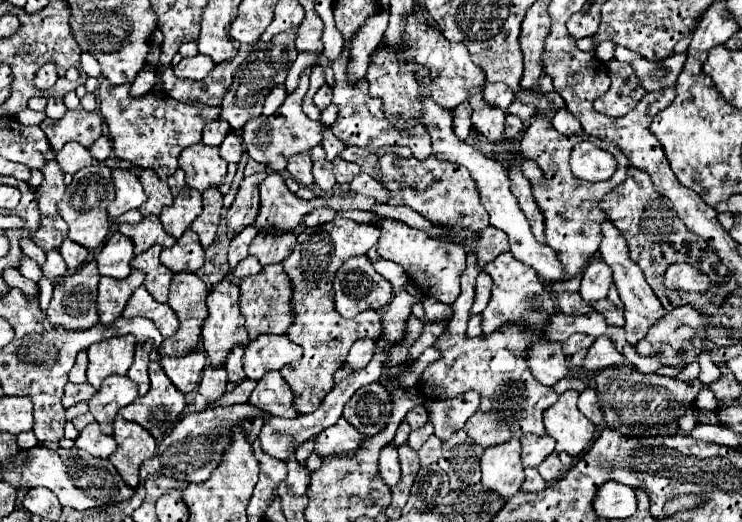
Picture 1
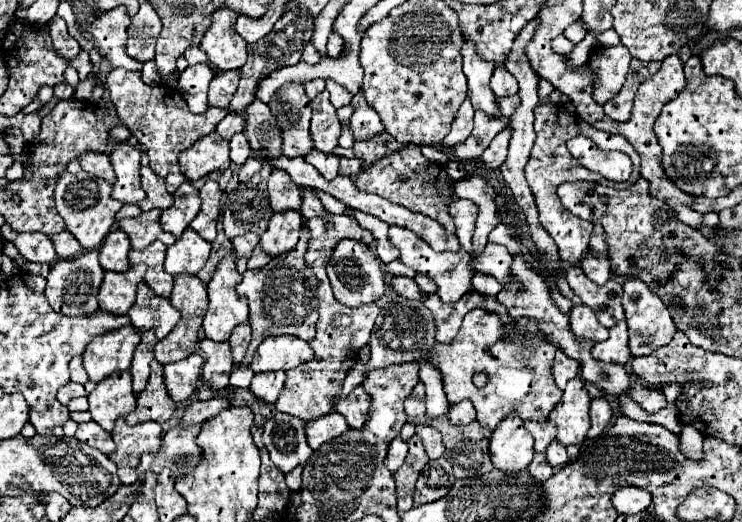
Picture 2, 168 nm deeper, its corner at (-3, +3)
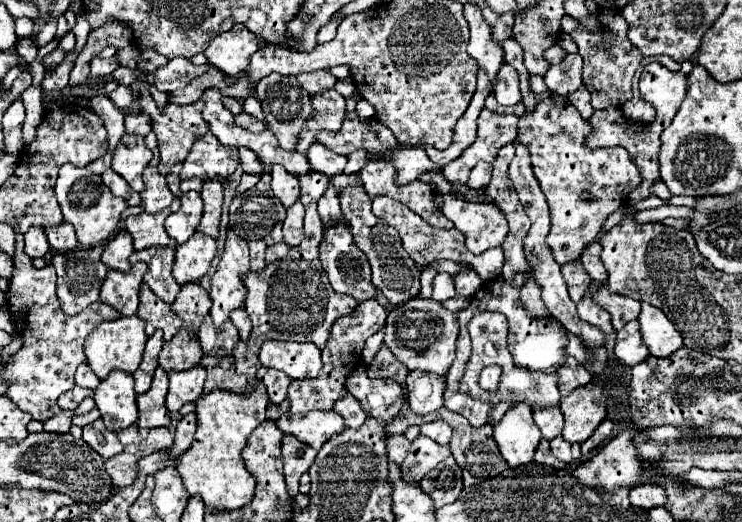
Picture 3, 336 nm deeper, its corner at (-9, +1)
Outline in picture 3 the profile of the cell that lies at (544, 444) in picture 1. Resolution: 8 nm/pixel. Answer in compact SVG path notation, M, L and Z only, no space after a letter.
M537 407L533 411L533 419L537 423L537 427L541 429L543 433L543 439L551 441L555 437L561 435L561 429L563 429L563 415L561 415L561 409L559 407Z

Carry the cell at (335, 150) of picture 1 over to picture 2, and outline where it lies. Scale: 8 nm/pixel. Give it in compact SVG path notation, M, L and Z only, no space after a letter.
M319 93L313 101L313 117L311 117L311 139L313 147L323 153L333 153L339 137L339 119L337 111L329 101L329 93Z

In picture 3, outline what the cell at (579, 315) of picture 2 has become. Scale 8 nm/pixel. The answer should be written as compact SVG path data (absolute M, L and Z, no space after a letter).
M587 289L583 301L577 305L579 317L581 317L583 321L587 321L589 325L593 325L593 327L597 327L597 329L603 331L603 335L605 335L605 347L607 347L609 353L613 353L615 339L617 339L617 331L615 331L613 325L611 325L611 315L605 313L601 307L597 307L597 305L589 299L589 293L591 293L591 291Z

